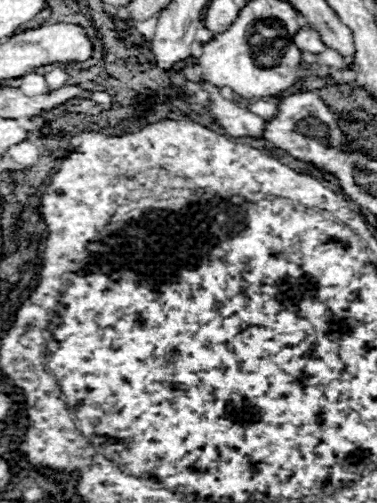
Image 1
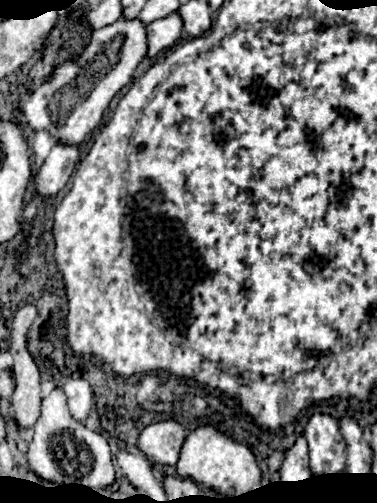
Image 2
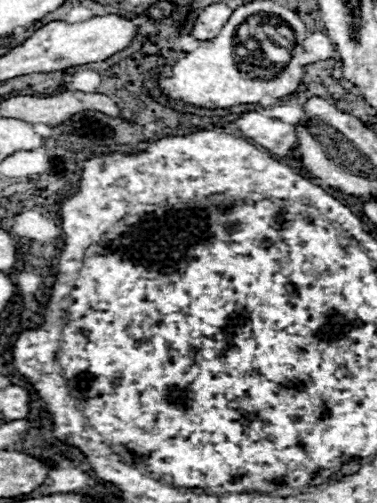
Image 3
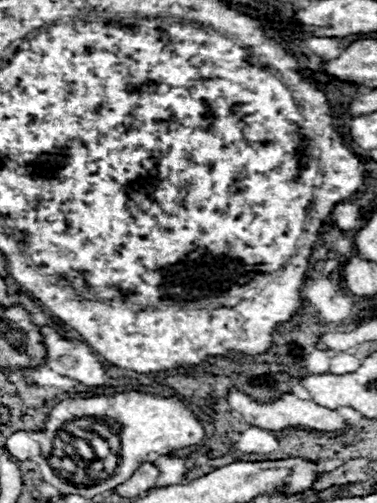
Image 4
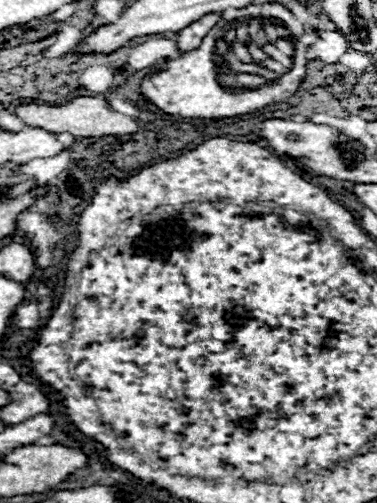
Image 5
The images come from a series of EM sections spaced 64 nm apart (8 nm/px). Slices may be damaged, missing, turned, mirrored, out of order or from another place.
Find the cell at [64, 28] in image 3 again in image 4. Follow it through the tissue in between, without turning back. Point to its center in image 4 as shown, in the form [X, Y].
[226, 485]

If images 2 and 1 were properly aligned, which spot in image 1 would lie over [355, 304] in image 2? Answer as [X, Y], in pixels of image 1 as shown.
[130, 431]

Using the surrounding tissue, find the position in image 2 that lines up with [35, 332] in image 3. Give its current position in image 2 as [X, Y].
[252, 395]

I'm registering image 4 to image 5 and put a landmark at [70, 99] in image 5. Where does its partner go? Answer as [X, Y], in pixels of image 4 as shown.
[280, 425]

